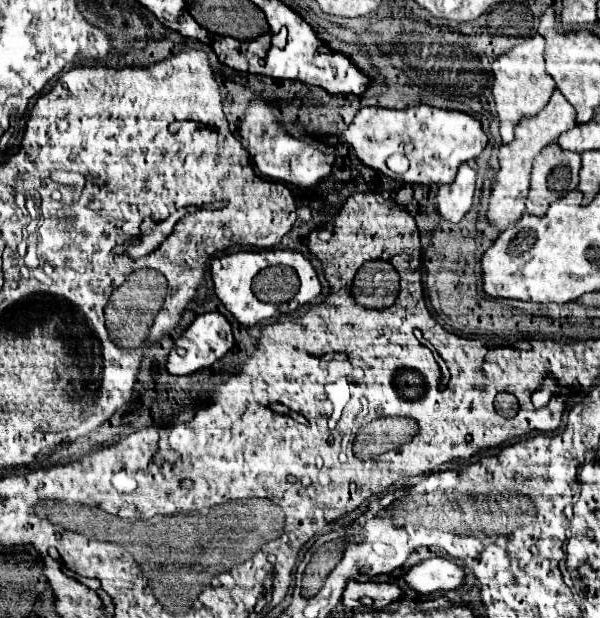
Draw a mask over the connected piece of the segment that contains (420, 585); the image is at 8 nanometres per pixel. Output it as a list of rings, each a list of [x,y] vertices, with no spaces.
[[[428,558],[412,566],[404,574],[404,580],[420,594],[430,594],[434,590],[454,590],[464,582],[464,570],[450,560]]]

